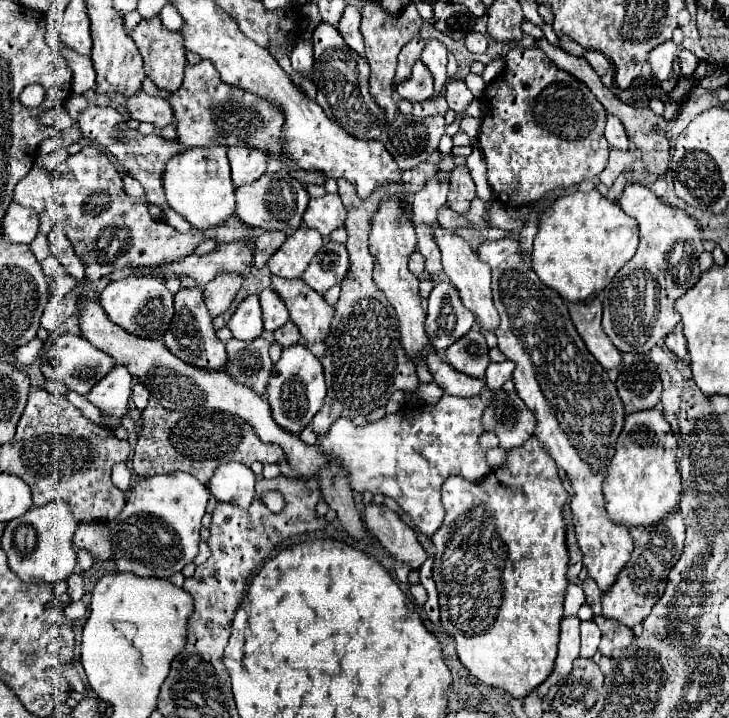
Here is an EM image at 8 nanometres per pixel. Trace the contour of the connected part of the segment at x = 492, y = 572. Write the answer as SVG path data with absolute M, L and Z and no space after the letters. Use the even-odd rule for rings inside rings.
M529 437L521 447L509 449L507 455L509 459L481 481L467 481L461 477L445 479L441 489L445 519L431 537L435 545L433 579L439 591L441 625L455 639L461 663L481 683L505 689L509 695L523 699L527 693L535 691L555 667L563 595L569 585L569 555L563 519L567 491L557 477L555 461L549 459L549 453L535 437ZM513 457L521 457L523 461L521 475L511 487L493 489L495 483L501 483L499 475L509 471L509 461Z

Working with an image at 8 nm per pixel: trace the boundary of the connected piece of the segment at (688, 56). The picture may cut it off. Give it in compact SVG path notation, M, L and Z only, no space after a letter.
M681 51L679 53L679 65L681 65L681 73L685 75L685 77L689 77L693 71L695 71L695 67L697 67L697 63L699 63L699 59L693 55L693 53L689 53L689 51Z

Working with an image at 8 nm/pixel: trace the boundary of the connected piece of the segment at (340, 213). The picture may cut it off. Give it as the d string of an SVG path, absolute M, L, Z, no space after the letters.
M325 193L323 197L311 197L303 215L303 225L317 229L325 239L345 223L345 207L337 193Z

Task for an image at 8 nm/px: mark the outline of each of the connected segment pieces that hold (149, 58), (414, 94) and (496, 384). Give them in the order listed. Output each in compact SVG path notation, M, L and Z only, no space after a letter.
M159 15L151 19L143 19L131 33L131 39L135 41L143 63L145 63L145 73L147 77L163 91L177 91L183 83L183 67L185 67L185 45L183 45L183 35L179 31L169 31L163 27Z
M417 61L413 65L411 77L407 77L405 81L401 81L397 85L397 93L403 99L409 99L411 103L425 101L425 99L429 99L433 95L433 75L427 71L425 63Z
M503 361L503 363L489 363L487 367L487 375L485 375L485 383L489 389L497 391L503 387L505 381L511 379L515 371L515 365L511 361Z

